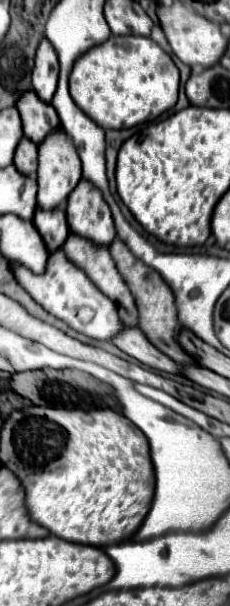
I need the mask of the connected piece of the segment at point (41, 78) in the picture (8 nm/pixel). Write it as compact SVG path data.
M42 39L38 51L36 51L36 65L32 71L32 85L38 97L44 103L52 103L54 91L56 91L56 81L58 81L58 57L50 43Z

